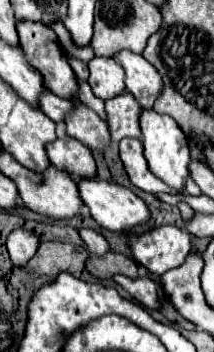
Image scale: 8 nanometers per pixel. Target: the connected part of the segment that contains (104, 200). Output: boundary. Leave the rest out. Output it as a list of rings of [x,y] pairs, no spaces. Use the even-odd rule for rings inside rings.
[[[83,179],[77,185],[93,219],[107,231],[131,233],[151,217],[145,201],[117,183]]]

